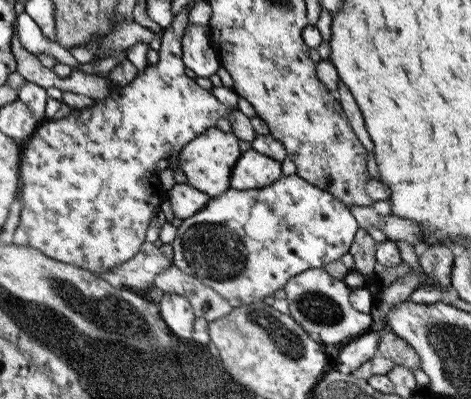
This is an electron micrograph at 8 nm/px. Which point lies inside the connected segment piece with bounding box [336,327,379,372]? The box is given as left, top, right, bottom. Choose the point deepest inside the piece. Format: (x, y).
(354, 353)

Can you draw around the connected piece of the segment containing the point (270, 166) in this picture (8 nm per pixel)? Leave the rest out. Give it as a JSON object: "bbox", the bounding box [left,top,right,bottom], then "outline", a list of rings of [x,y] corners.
{"bbox":[230,150,283,190],"outline":[[[246,150],[232,169],[230,186],[236,190],[262,188],[283,175],[281,162],[256,150]]]}

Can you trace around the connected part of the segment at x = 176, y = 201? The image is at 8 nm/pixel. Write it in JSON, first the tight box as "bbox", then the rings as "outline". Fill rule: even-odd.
{"bbox":[168,183,211,220],"outline":[[[176,183],[168,192],[173,214],[182,220],[194,216],[211,199],[209,194],[199,191],[188,183]]]}

